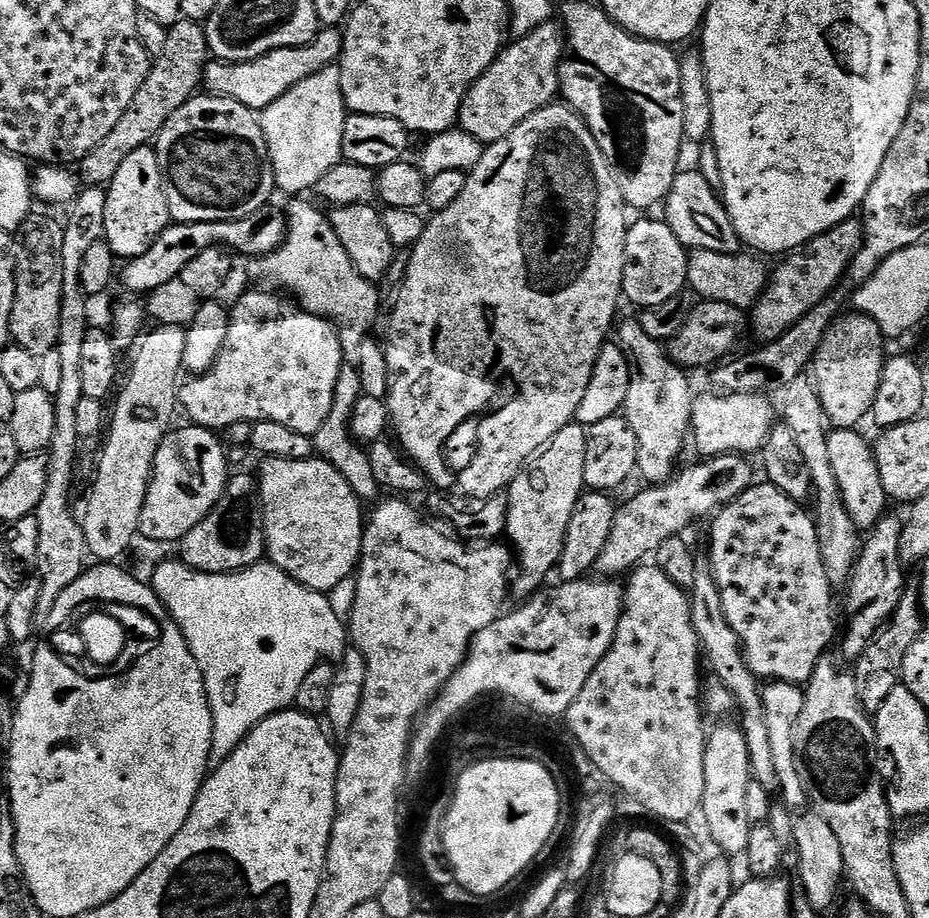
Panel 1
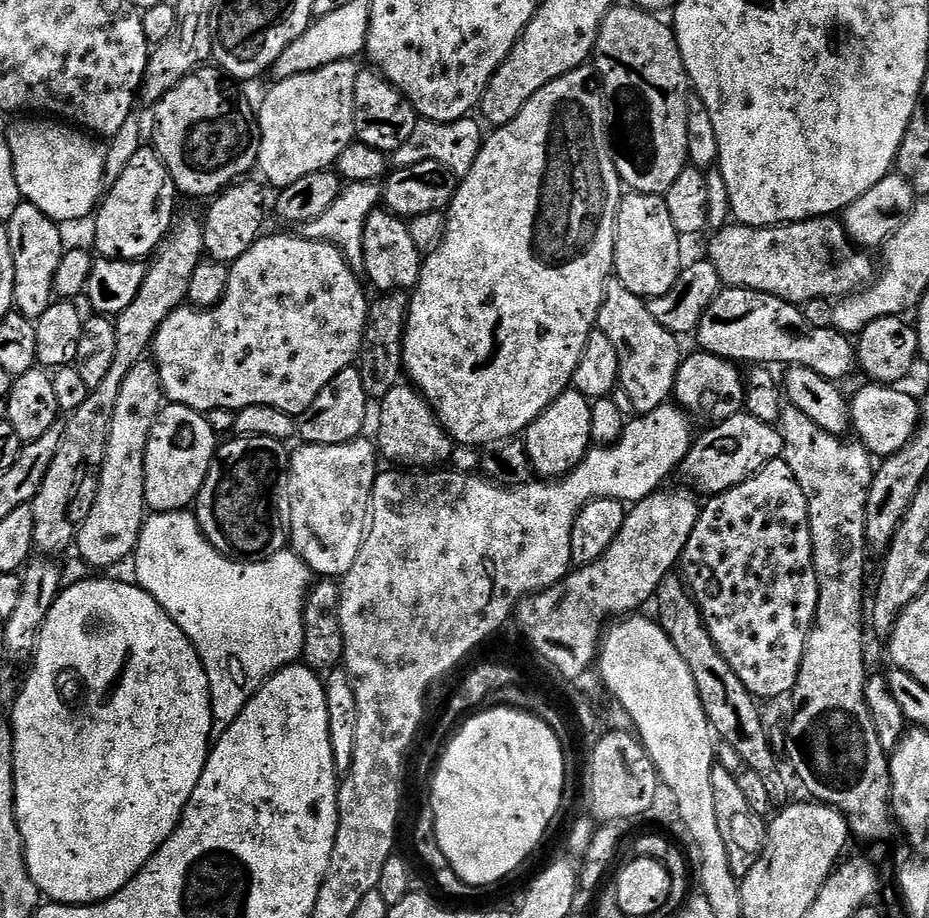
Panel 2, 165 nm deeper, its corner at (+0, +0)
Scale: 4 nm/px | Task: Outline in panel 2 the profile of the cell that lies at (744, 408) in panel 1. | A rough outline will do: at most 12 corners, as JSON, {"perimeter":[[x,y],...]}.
{"perimeter":[[675,403],[629,419],[568,473],[568,496],[635,506],[694,443]]}

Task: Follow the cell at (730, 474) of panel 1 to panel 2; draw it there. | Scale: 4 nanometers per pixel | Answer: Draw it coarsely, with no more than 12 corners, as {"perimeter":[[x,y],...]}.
{"perimeter":[[746,412],[695,439],[681,464],[720,495],[783,455],[773,426]]}

